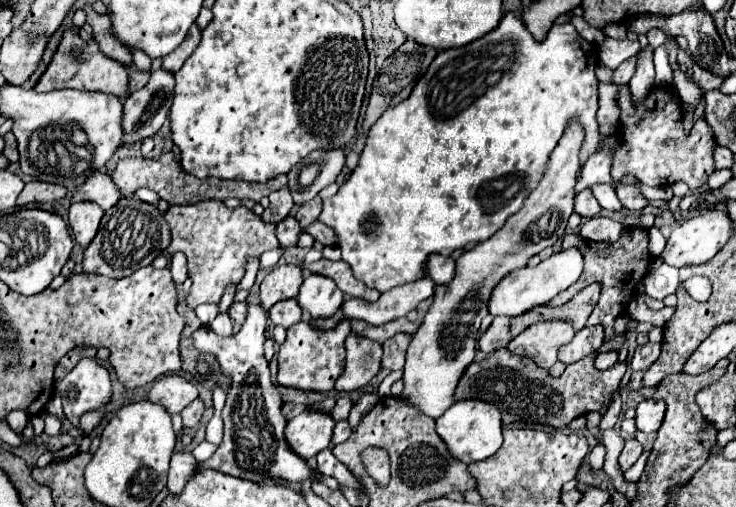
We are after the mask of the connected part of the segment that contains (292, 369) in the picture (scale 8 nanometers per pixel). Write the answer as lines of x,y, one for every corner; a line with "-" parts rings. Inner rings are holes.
300,320
298,324
294,324
294,328
288,328
286,340
280,344
278,350
278,384
300,390
332,390
338,376
342,376
344,356
346,356
344,340
348,334
350,334
350,320
340,320
332,330
318,330
314,328
312,320

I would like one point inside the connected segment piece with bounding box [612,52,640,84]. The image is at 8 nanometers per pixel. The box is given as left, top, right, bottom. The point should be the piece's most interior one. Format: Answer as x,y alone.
622,74

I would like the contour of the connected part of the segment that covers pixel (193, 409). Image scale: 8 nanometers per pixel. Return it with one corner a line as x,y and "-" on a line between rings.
196,398
194,402
190,402
190,404
180,412
182,422
184,422
184,428
196,428
202,412
204,412
204,402
202,402
200,398

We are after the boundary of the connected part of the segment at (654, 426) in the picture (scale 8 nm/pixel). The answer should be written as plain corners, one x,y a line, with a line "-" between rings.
644,400
636,408
636,426
642,432
656,432
664,420
666,404
662,400

